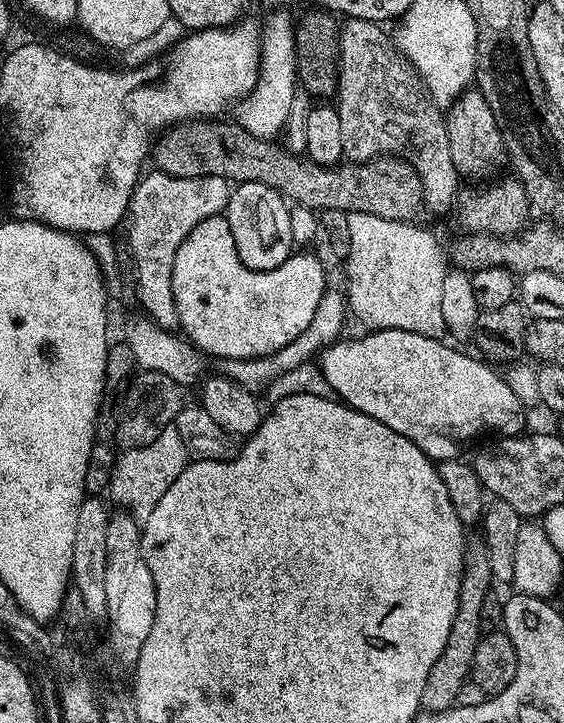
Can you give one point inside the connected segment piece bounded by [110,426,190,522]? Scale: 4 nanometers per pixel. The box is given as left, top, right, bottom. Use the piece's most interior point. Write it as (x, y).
(140, 476)

